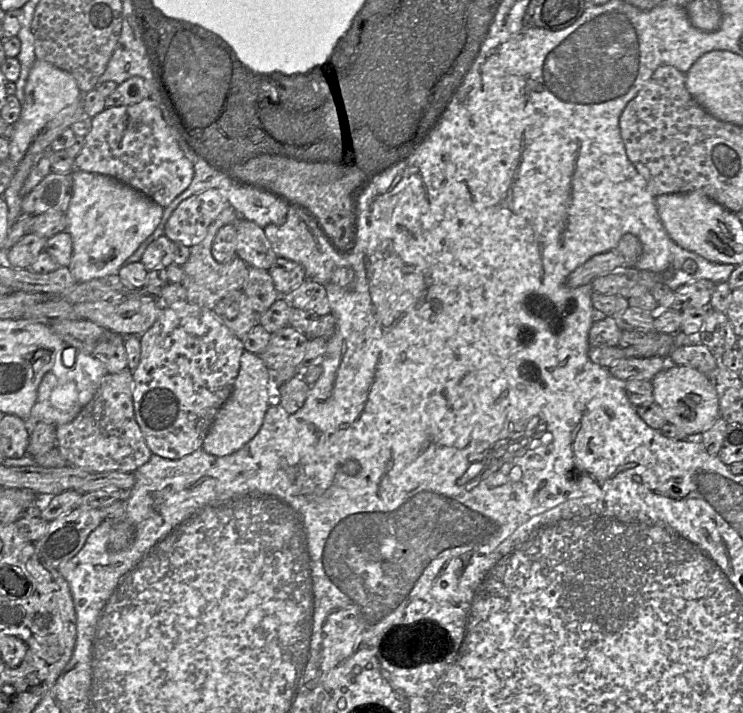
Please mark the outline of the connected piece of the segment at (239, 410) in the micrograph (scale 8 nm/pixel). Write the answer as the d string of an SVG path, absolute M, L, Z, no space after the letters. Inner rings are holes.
M245 350L240 359L233 391L218 411L203 442L203 450L213 456L223 457L241 449L260 430L272 402L276 402L276 388L272 386L270 372L258 355Z

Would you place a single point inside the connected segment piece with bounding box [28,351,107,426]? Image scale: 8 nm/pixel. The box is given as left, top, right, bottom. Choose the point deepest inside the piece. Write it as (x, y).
(63, 392)

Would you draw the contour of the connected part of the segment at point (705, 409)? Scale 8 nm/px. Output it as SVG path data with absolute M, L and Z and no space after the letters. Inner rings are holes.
M686 366L662 370L652 379L654 403L664 412L667 424L682 429L688 436L701 435L720 417L719 399L709 377Z

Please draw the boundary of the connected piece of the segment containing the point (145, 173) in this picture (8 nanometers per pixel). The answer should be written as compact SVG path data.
M149 98L135 105L105 109L91 121L92 128L84 137L84 147L75 158L75 169L111 177L150 198L162 208L168 207L189 187L194 176L193 167L179 149L160 110Z

